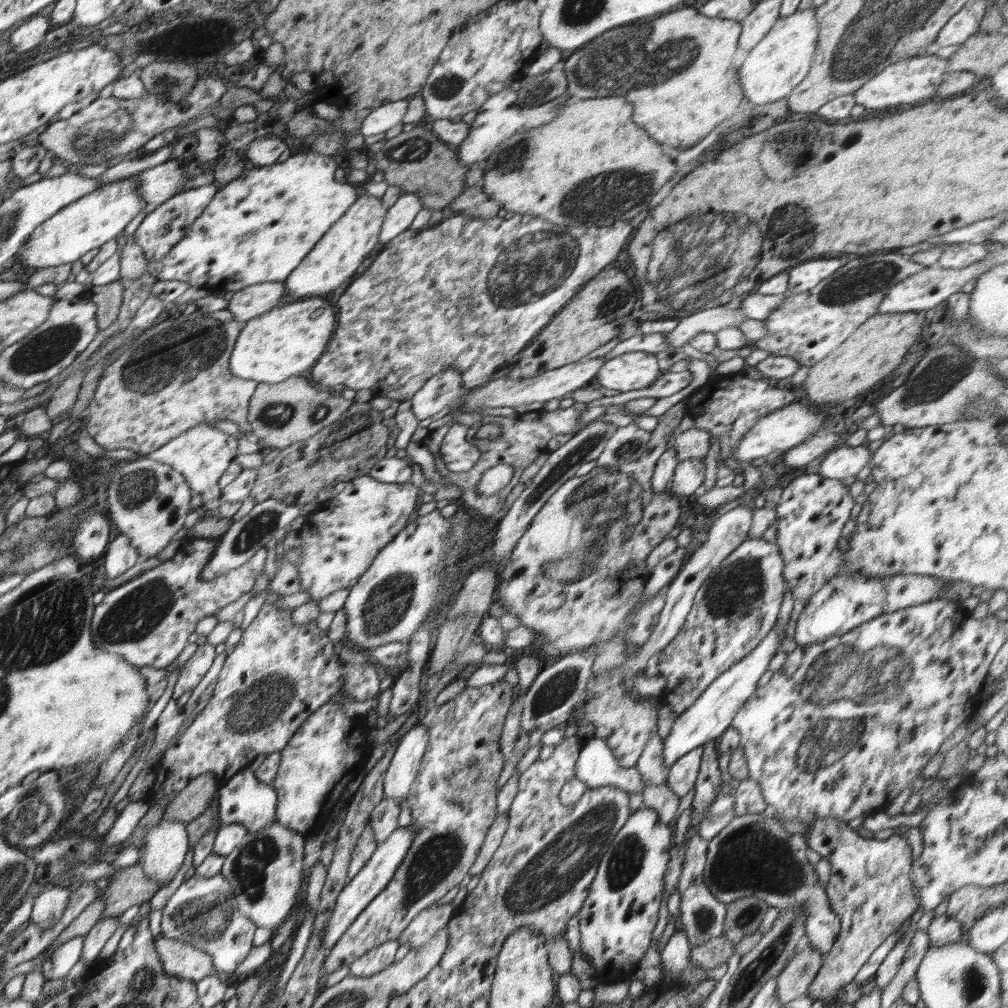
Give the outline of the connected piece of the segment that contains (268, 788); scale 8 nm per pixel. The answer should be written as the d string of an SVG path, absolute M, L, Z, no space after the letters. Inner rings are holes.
M250 768L242 769L218 790L219 819L222 825L234 822L243 824L247 832L256 832L276 823L275 812L277 809L278 795L271 785L264 784L256 779L255 772Z

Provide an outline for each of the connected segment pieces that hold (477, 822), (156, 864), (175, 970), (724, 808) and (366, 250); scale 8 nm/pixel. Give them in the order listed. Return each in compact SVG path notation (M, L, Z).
M502 679L478 688L466 687L448 702L440 706L430 705L423 711L420 723L428 730L428 747L421 759L421 768L410 788L406 804L411 808L412 825L417 828L417 833L404 855L402 865L386 888L368 903L329 950L323 964L324 977L340 966L350 966L368 950L385 942L398 940L402 931L421 910L436 903L454 886L459 886L464 876L470 872L488 829L498 815L495 806L500 790L497 789L496 782L505 762L500 753L499 740L506 716L517 704L516 687Z
M163 820L148 831L140 866L146 878L166 886L172 882L188 854L186 822Z
M160 935L155 939L155 947L164 972L170 976L178 976L195 983L212 974L217 974L222 983L226 983L231 977L231 973L217 972L210 954L180 938Z
M720 795L710 804L697 826L702 840L712 840L735 817L734 802L734 798Z
M369 194L359 196L330 226L322 240L316 242L316 246L296 266L296 270L284 280L283 287L286 288L286 292L296 294L296 298L306 298L312 294L326 294L342 286L342 282L355 274L354 270L360 266L360 262L378 246L378 236L387 210L382 206L382 199Z

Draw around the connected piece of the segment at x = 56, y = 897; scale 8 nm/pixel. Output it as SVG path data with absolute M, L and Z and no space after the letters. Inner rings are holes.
M50 882L44 885L42 891L34 899L30 922L39 924L43 930L53 928L66 910L70 896L70 890L62 884Z

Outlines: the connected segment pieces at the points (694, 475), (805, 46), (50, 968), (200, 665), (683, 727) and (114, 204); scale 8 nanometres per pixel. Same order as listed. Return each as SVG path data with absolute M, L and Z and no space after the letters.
M699 458L679 461L668 490L677 496L694 494L704 480L705 470L704 461Z
M811 6L802 11L796 10L787 17L780 16L764 38L750 49L737 73L739 86L754 107L759 108L769 102L787 98L802 82L814 56L818 33L815 8Z
M84 936L74 937L54 950L40 968L44 978L48 981L65 977L74 964L79 961L83 942Z
M208 642L198 645L196 651L181 668L173 690L173 696L177 698L181 694L191 692L196 688L208 672L217 654L217 648Z
M775 625L750 654L747 654L740 662L736 662L734 666L730 666L726 672L722 673L706 688L696 699L696 702L684 711L682 716L678 716L674 720L670 734L666 736L666 740L663 740L662 759L664 762L662 765L664 767L670 769L694 748L704 746L710 741L719 740L722 734L730 728L736 712L750 698L750 695L756 690L758 679L768 670L768 664L779 647L778 641L778 631Z
M137 176L103 185L38 225L30 234L30 240L15 255L20 255L20 262L14 267L28 269L29 273L76 262L90 250L99 249L106 242L116 239L128 222L146 207L150 206L137 195Z

